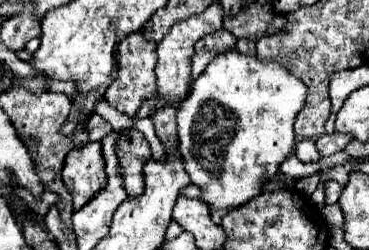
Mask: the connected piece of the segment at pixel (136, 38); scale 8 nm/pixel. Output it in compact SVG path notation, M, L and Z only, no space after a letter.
M143 29L139 31L131 31L131 35L127 35L123 41L119 41L117 45L117 65L119 65L119 75L117 79L107 87L105 99L121 113L133 117L137 113L137 109L141 107L141 103L145 99L149 99L155 91L155 63L157 63L157 55L155 55L155 41L145 39Z

